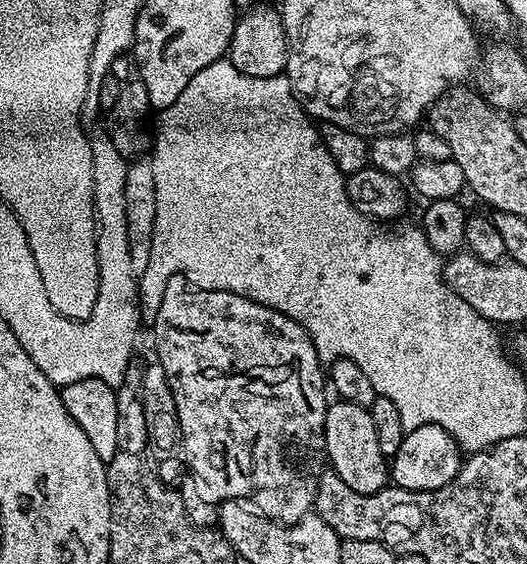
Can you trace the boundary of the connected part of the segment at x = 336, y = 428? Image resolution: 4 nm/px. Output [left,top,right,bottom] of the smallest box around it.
[323,400,389,494]

